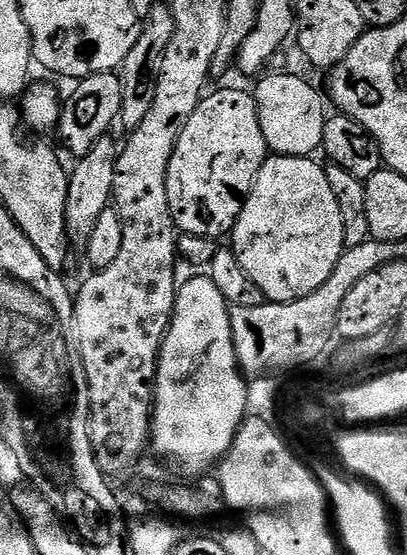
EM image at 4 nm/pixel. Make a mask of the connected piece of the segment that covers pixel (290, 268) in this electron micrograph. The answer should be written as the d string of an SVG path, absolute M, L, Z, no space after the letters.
M267 155L262 168L256 174L253 186L250 187L249 194L242 201L242 209L238 215L237 222L234 223L232 247L236 258L240 262L240 266L244 266L244 274L248 274L248 278L252 278L252 282L256 282L256 286L260 286L260 290L264 290L266 299L271 304L296 302L300 298L308 298L308 294L320 290L320 286L324 286L324 282L328 282L328 277L332 275L332 270L336 270L336 262L340 262L342 253L347 249L344 242L344 218L340 218L340 205L336 203L336 198L332 195L332 190L328 186L325 167L321 163L318 165L316 161L317 159L309 156Z

